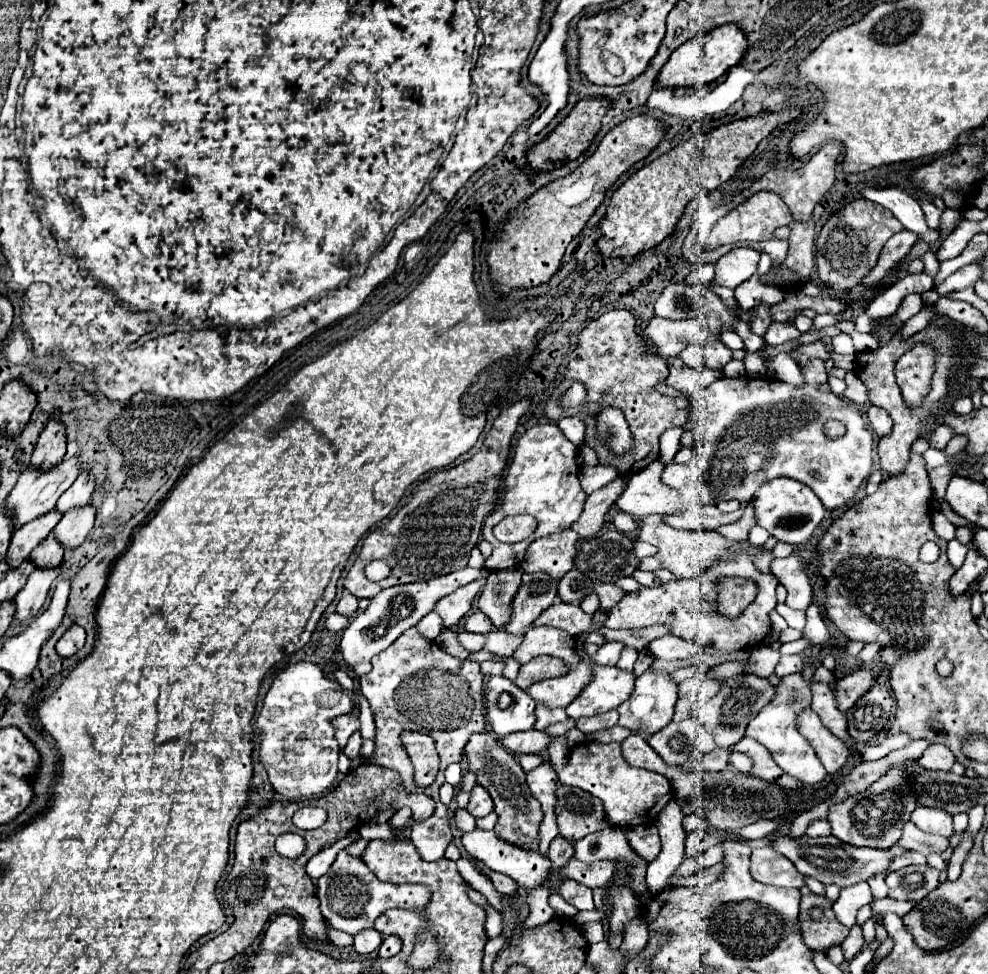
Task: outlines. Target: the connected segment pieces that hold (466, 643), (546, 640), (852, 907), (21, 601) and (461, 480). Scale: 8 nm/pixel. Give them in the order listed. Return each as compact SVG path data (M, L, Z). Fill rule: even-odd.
M458 630L458 640L460 640L460 644L462 644L466 650L470 650L470 652L482 650L482 648L484 648L484 642L486 642L484 636L480 636L480 634L470 634L470 632L466 632L466 630Z
M552 626L530 628L524 636L522 646L514 652L514 660L520 664L530 662L536 656L548 655L561 659L571 670L580 662L576 654L575 639L566 631Z
M860 882L860 884L844 888L840 892L838 902L834 904L834 914L840 924L852 928L856 924L856 912L868 902L872 902L870 886L866 882Z
M64 560L60 562L60 566L56 568L34 568L34 572L28 576L28 582L24 584L24 588L16 594L16 620L28 620L30 616L36 616L38 610L42 608L50 584L60 576L60 568L62 568Z
M520 400L502 410L502 414L494 420L482 448L470 460L456 468L440 470L428 480L420 482L410 500L396 512L396 516L368 534L356 562L344 580L344 588L350 594L356 598L374 598L384 588L430 580L468 566L470 552L480 538L482 522L490 512L494 512L498 504L498 490L510 456L512 438L520 418L528 412L528 408L530 400ZM372 560L386 560L392 568L392 574L382 582L370 582L364 576L364 566Z

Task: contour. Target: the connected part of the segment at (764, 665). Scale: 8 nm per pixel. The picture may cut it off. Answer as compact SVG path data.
M758 646L756 650L752 650L750 660L748 660L748 664L746 664L746 668L742 672L768 678L768 676L774 674L778 660L780 660L780 652L778 650L772 650L768 646Z

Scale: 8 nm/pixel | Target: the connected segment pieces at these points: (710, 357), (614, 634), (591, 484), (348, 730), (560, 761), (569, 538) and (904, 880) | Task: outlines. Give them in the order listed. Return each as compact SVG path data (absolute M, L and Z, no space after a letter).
M710 340L704 346L704 362L708 368L722 368L724 362L730 358L732 358L732 352L720 340Z
M666 624L648 626L648 628L642 628L642 630L608 630L606 626L602 626L600 634L606 640L618 640L624 646L632 646L636 650L644 650L652 640L670 634L670 628Z
M598 464L598 466L592 466L592 468L586 466L580 472L580 484L582 484L584 492L590 494L590 492L606 486L608 482L612 482L616 476L618 476L616 468L612 468L608 464Z
M346 714L346 716L340 716L340 718L336 718L336 740L340 742L340 746L344 748L346 746L346 742L348 742L348 738L356 732L356 730L360 730L360 720L358 720L358 716L352 716L352 714Z
M558 736L558 738L552 740L552 744L548 746L548 756L550 756L550 762L554 764L556 772L558 772L560 768L564 768L564 764L568 762L568 756L566 756L568 752L570 752L570 748L568 748L564 736Z
M564 530L560 534L544 536L528 546L522 570L524 572L546 572L548 576L560 580L566 572L574 568L576 558L576 536L574 530Z
M906 866L886 876L888 898L920 902L938 886L940 872L932 866Z

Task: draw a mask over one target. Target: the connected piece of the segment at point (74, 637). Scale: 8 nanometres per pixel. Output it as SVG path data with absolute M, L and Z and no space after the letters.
M72 624L64 632L64 636L56 642L56 652L58 652L58 656L72 656L72 654L76 654L84 646L84 642L86 642L84 628Z

